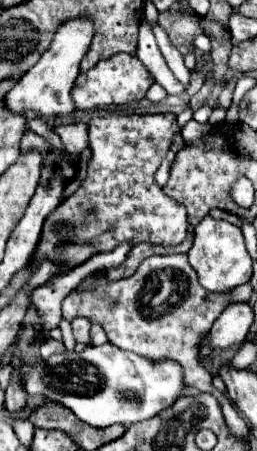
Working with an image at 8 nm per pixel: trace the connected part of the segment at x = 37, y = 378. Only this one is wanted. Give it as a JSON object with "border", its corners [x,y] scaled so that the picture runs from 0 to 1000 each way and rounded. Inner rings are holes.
{"border":[[[405,761],[389,769],[350,765],[319,783],[288,778],[288,783],[210,787],[210,796],[140,805],[140,814],[117,818],[93,836],[93,863],[117,876],[156,871],[163,880],[195,889],[257,898],[304,929],[319,929],[327,938],[358,947],[420,947],[444,938],[514,942],[514,938],[607,925],[630,907],[661,902],[693,880],[708,880],[732,854],[716,849],[716,814],[693,800],[654,796],[654,792],[623,800],[591,800],[506,778],[475,778],[436,761]]]}

